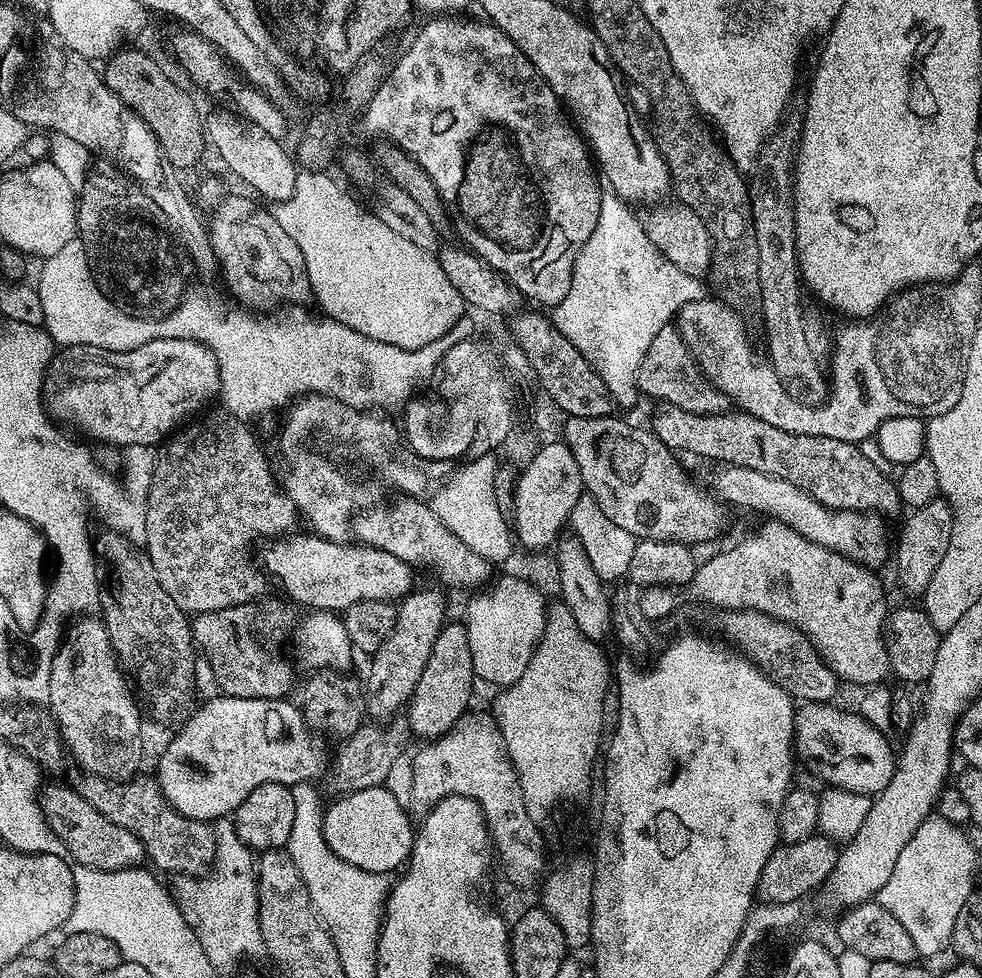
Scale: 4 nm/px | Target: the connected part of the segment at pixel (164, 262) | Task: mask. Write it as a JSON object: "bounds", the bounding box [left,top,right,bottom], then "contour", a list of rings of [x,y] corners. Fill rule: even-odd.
{"bounds":[76,159,190,320],"contour":[[[107,159],[97,160],[99,160],[97,164],[85,174],[84,185],[79,185],[78,188],[76,202],[78,238],[84,243],[88,259],[98,273],[100,289],[130,315],[157,320],[173,312],[189,291],[190,260],[161,207],[145,194],[131,177],[124,175]]]}

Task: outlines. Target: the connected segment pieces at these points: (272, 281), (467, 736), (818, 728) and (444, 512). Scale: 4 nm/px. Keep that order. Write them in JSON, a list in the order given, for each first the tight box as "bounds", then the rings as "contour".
[{"bounds":[210,196,313,310],"contour":[[[228,196],[210,219],[210,242],[219,264],[219,275],[248,310],[275,310],[281,306],[304,306],[313,299],[302,252],[278,226],[275,215],[259,208],[248,196]]]},{"bounds":[409,712,507,824],"contour":[[[467,712],[460,716],[458,722],[444,737],[433,742],[425,743],[417,753],[413,753],[413,785],[412,796],[409,807],[418,816],[423,816],[440,800],[446,797],[462,796],[470,797],[480,804],[483,810],[484,820],[487,824],[492,822],[492,794],[496,790],[496,768],[504,764],[504,757],[507,756],[505,739],[502,738],[500,729],[497,728],[495,719],[489,714],[480,712]]]},{"bounds":[794,703,898,797],"contour":[[[805,703],[796,713],[796,739],[794,741],[794,752],[800,760],[816,776],[821,776],[825,785],[842,790],[850,790],[863,796],[875,797],[890,782],[890,778],[896,769],[898,759],[897,753],[892,752],[888,745],[889,737],[879,732],[870,722],[855,711],[843,712],[840,708],[832,708],[831,703],[810,704]]]},{"bounds":[430,454,514,566],"contour":[[[487,454],[469,459],[466,463],[441,486],[436,492],[436,497],[430,500],[433,510],[438,514],[438,518],[442,522],[442,526],[446,526],[446,530],[450,530],[450,534],[458,534],[458,538],[462,538],[462,542],[466,542],[466,546],[470,546],[470,550],[474,550],[474,554],[482,554],[482,558],[486,558],[493,565],[499,566],[504,559],[512,552],[514,547],[514,536],[510,531],[509,517],[504,516],[498,508],[497,499],[494,494],[494,474],[498,467],[498,460],[495,455]]]}]

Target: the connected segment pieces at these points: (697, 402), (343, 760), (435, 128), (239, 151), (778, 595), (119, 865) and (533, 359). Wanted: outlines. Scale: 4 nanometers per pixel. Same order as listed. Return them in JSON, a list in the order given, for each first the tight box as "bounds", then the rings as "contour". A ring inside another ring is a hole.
[{"bounds":[636,323,730,416],"contour":[[[675,323],[662,326],[662,330],[654,334],[654,342],[650,342],[650,350],[636,372],[636,387],[645,397],[653,396],[656,402],[673,404],[682,410],[690,410],[690,414],[713,416],[730,408],[727,394],[712,385],[704,377],[704,371],[696,365],[692,351],[686,346]]]},{"bounds":[327,718,410,794],"contour":[[[392,718],[387,722],[365,722],[341,743],[344,745],[337,754],[335,752],[330,764],[330,775],[327,777],[329,786],[333,788],[334,793],[345,794],[383,785],[394,759],[409,751],[408,740],[410,741],[410,733],[407,719]]]},{"bounds":[363,14,602,306],"contour":[[[440,14],[429,20],[432,20],[429,24],[421,26],[420,33],[413,38],[412,45],[404,52],[404,57],[392,69],[391,67],[387,69],[380,88],[367,107],[363,109],[364,128],[370,135],[384,136],[380,138],[397,145],[407,156],[413,156],[422,166],[422,170],[426,170],[426,174],[430,174],[430,178],[448,210],[448,219],[454,232],[456,228],[457,234],[465,240],[463,243],[480,259],[486,261],[495,272],[501,272],[516,287],[517,292],[525,301],[533,300],[536,303],[533,305],[536,306],[544,306],[540,304],[558,305],[562,302],[562,298],[566,298],[566,294],[570,290],[572,271],[568,266],[574,266],[574,264],[554,264],[552,262],[554,256],[558,256],[560,252],[564,254],[566,246],[584,244],[586,238],[590,238],[590,234],[594,234],[594,226],[598,226],[602,180],[594,167],[590,149],[583,135],[577,131],[573,121],[566,115],[566,109],[560,97],[554,94],[554,90],[550,90],[550,86],[540,77],[540,71],[528,61],[528,56],[522,54],[522,50],[518,50],[516,43],[501,28],[491,22],[485,22],[483,19],[480,19],[481,21],[467,20],[464,14]]]},{"bounds":[205,106,298,204],"contour":[[[220,106],[214,108],[205,117],[205,133],[226,164],[227,168],[236,174],[246,185],[256,190],[262,197],[277,204],[286,201],[294,192],[294,182],[298,171],[297,163],[286,152],[284,144],[270,137],[266,130],[259,129],[258,124],[228,108]]]},{"bounds":[693,518,890,686],"contour":[[[771,518],[765,519],[764,524],[760,524],[745,540],[737,542],[733,548],[725,547],[714,558],[710,558],[704,564],[697,564],[696,573],[693,578],[696,580],[696,592],[700,592],[700,596],[708,596],[708,606],[719,610],[745,610],[761,612],[770,618],[778,618],[779,620],[787,620],[793,624],[795,628],[801,628],[810,639],[812,644],[820,652],[820,657],[828,663],[830,670],[834,670],[834,674],[839,676],[841,681],[852,684],[864,684],[863,686],[880,686],[885,683],[884,679],[889,679],[890,669],[888,667],[888,655],[886,654],[886,646],[884,645],[884,619],[889,614],[890,603],[884,597],[884,588],[880,585],[880,580],[876,577],[877,573],[873,569],[866,568],[864,565],[852,560],[848,556],[838,554],[834,550],[830,550],[826,546],[818,546],[814,542],[810,542],[806,538],[802,538],[802,534],[798,534],[798,530],[794,530],[790,526],[786,526],[781,520]]]},{"bounds":[39,783,146,870],"contour":[[[67,783],[48,784],[39,793],[40,809],[50,830],[66,846],[67,859],[72,864],[90,866],[94,870],[122,870],[143,865],[146,860],[142,842],[122,826],[106,818],[82,798]]]},{"bounds":[511,310,614,418],"contour":[[[520,310],[511,317],[512,336],[520,347],[526,363],[532,367],[542,392],[549,395],[564,412],[565,417],[602,418],[614,412],[614,401],[606,382],[596,373],[592,363],[566,338],[543,311]]]}]

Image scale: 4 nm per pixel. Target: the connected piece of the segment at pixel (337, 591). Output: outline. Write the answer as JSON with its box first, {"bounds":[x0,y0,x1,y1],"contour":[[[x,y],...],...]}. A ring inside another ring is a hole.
{"bounds":[259,534,413,614],"contour":[[[285,534],[265,543],[268,545],[261,550],[259,560],[263,571],[284,587],[283,595],[293,605],[305,604],[308,610],[340,614],[345,608],[354,606],[354,602],[399,602],[413,591],[413,565],[402,562],[402,558],[394,558],[394,554],[386,554],[386,550],[361,546],[356,542],[335,544],[333,540],[315,534],[296,535]]]}

